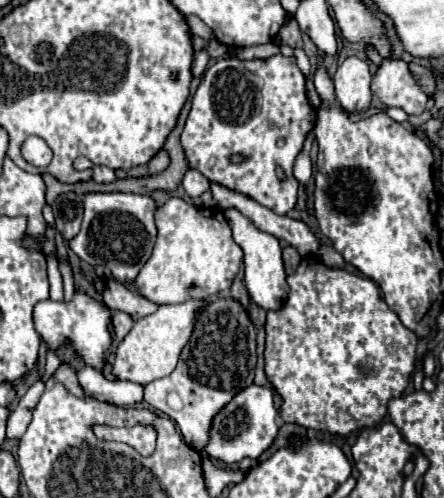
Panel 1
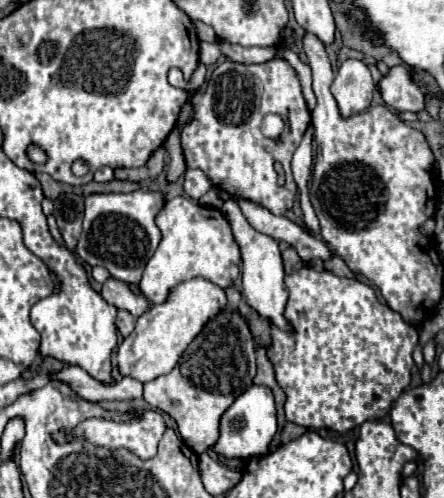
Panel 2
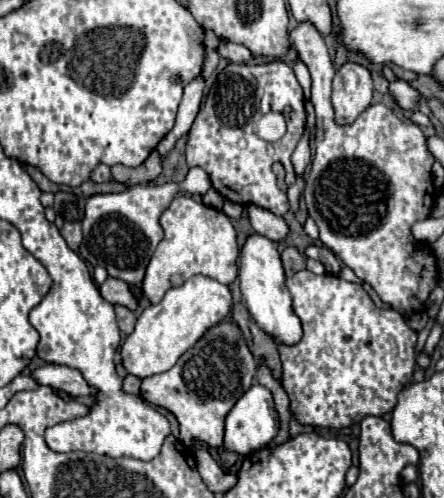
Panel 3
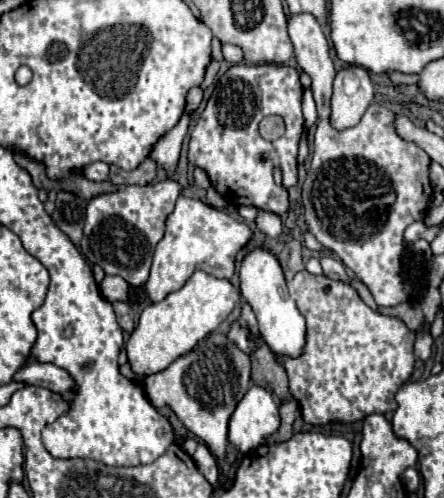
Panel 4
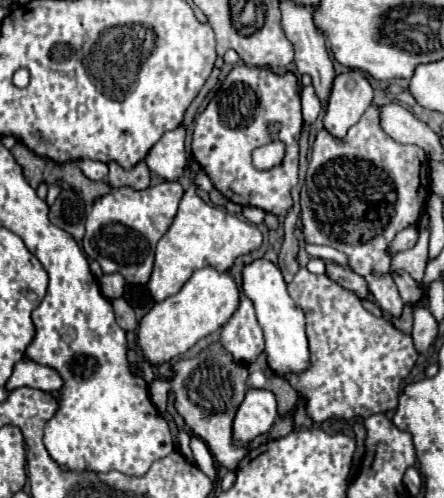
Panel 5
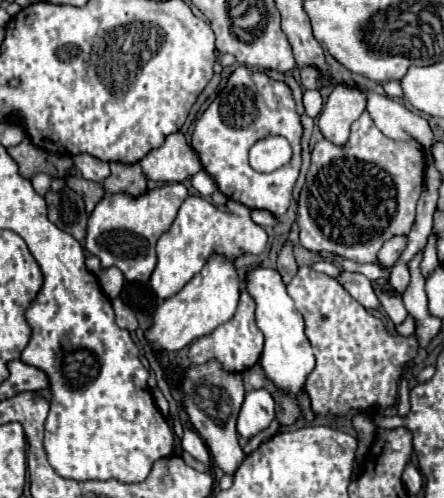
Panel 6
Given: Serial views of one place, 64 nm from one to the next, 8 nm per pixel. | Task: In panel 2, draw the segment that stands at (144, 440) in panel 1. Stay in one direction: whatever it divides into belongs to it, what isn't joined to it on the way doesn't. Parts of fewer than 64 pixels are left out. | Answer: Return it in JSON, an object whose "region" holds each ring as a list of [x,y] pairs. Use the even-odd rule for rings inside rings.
{"region":[[[140,412],[140,418],[138,420],[130,420],[126,424],[118,424],[118,422],[112,422],[112,420],[90,418],[90,420],[82,422],[80,426],[76,426],[70,434],[56,434],[54,440],[62,442],[62,440],[72,438],[72,436],[84,436],[84,438],[88,438],[90,442],[94,442],[98,446],[106,446],[106,448],[128,448],[130,452],[134,452],[142,460],[148,460],[148,458],[156,456],[156,446],[158,446],[160,438],[162,438],[164,430],[166,430],[166,424],[164,424],[164,420],[162,420],[162,416],[158,412]]]}

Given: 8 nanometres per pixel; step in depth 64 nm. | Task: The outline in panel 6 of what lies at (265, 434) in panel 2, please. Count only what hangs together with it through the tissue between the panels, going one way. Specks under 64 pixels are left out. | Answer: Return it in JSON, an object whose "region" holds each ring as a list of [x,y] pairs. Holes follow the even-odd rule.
{"region":[[[266,388],[248,392],[238,414],[238,424],[236,424],[238,434],[242,438],[252,438],[258,432],[266,430],[274,420],[274,406],[276,406],[274,396]]]}

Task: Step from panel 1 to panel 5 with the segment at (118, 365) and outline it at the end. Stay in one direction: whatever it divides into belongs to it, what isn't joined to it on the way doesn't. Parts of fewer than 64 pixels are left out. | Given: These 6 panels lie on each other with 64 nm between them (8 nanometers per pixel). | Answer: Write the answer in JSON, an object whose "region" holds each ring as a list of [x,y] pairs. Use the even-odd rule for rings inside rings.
{"region":[[[208,266],[200,268],[190,276],[190,280],[182,286],[180,292],[154,304],[144,314],[136,336],[138,352],[144,356],[144,360],[148,360],[152,366],[158,368],[164,362],[170,362],[172,358],[182,356],[200,338],[224,326],[234,314],[234,310],[238,308],[238,302],[240,302],[240,290],[228,272],[220,274]]]}

